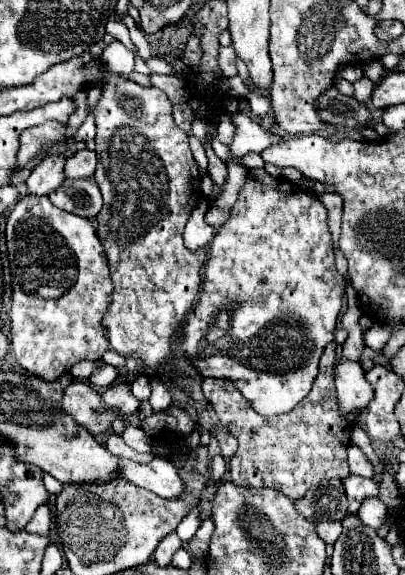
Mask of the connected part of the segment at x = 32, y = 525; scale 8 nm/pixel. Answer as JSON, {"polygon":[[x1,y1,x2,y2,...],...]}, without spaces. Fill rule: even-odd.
{"polygon":[[42,505,34,517,30,519,30,523,26,525,26,531,28,533,44,533,44,535,49,535,51,527,51,511,46,505]]}

